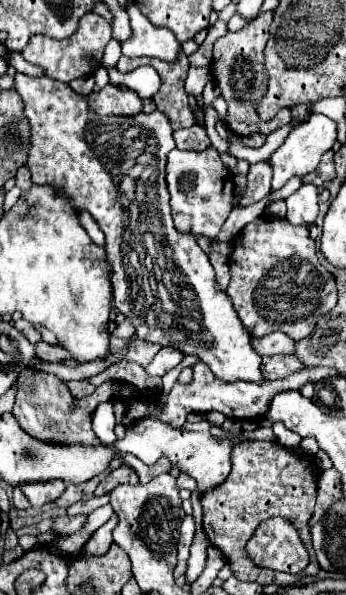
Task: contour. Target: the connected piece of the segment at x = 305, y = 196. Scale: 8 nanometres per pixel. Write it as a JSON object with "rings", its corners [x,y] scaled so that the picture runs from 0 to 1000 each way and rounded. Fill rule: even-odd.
{"rings":[[[876,309],[829,336],[829,373],[847,380],[893,380],[922,360],[922,329],[905,309]]]}

